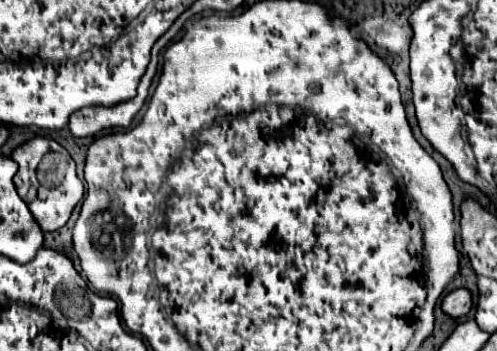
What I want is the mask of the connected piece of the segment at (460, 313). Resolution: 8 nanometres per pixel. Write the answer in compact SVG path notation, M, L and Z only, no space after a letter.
M454 289L442 301L442 309L450 317L464 317L472 309L472 293L468 289Z

